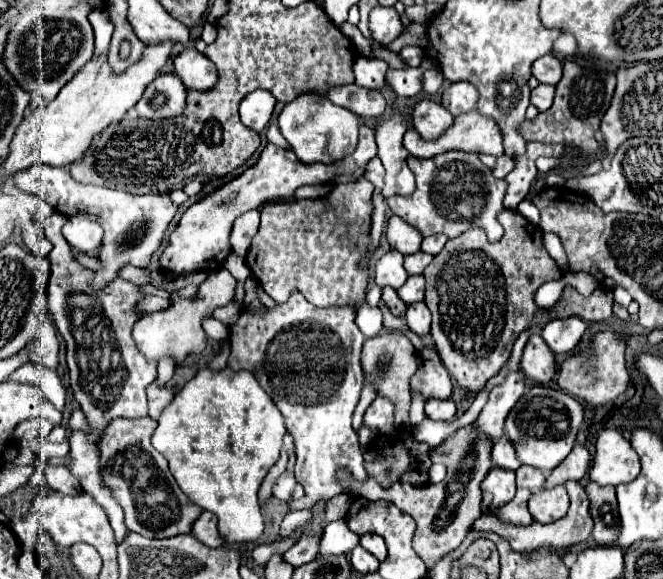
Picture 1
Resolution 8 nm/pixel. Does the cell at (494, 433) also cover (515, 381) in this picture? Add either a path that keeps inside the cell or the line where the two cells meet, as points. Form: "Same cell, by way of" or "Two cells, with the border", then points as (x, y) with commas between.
Same cell, by way of (502, 404)

